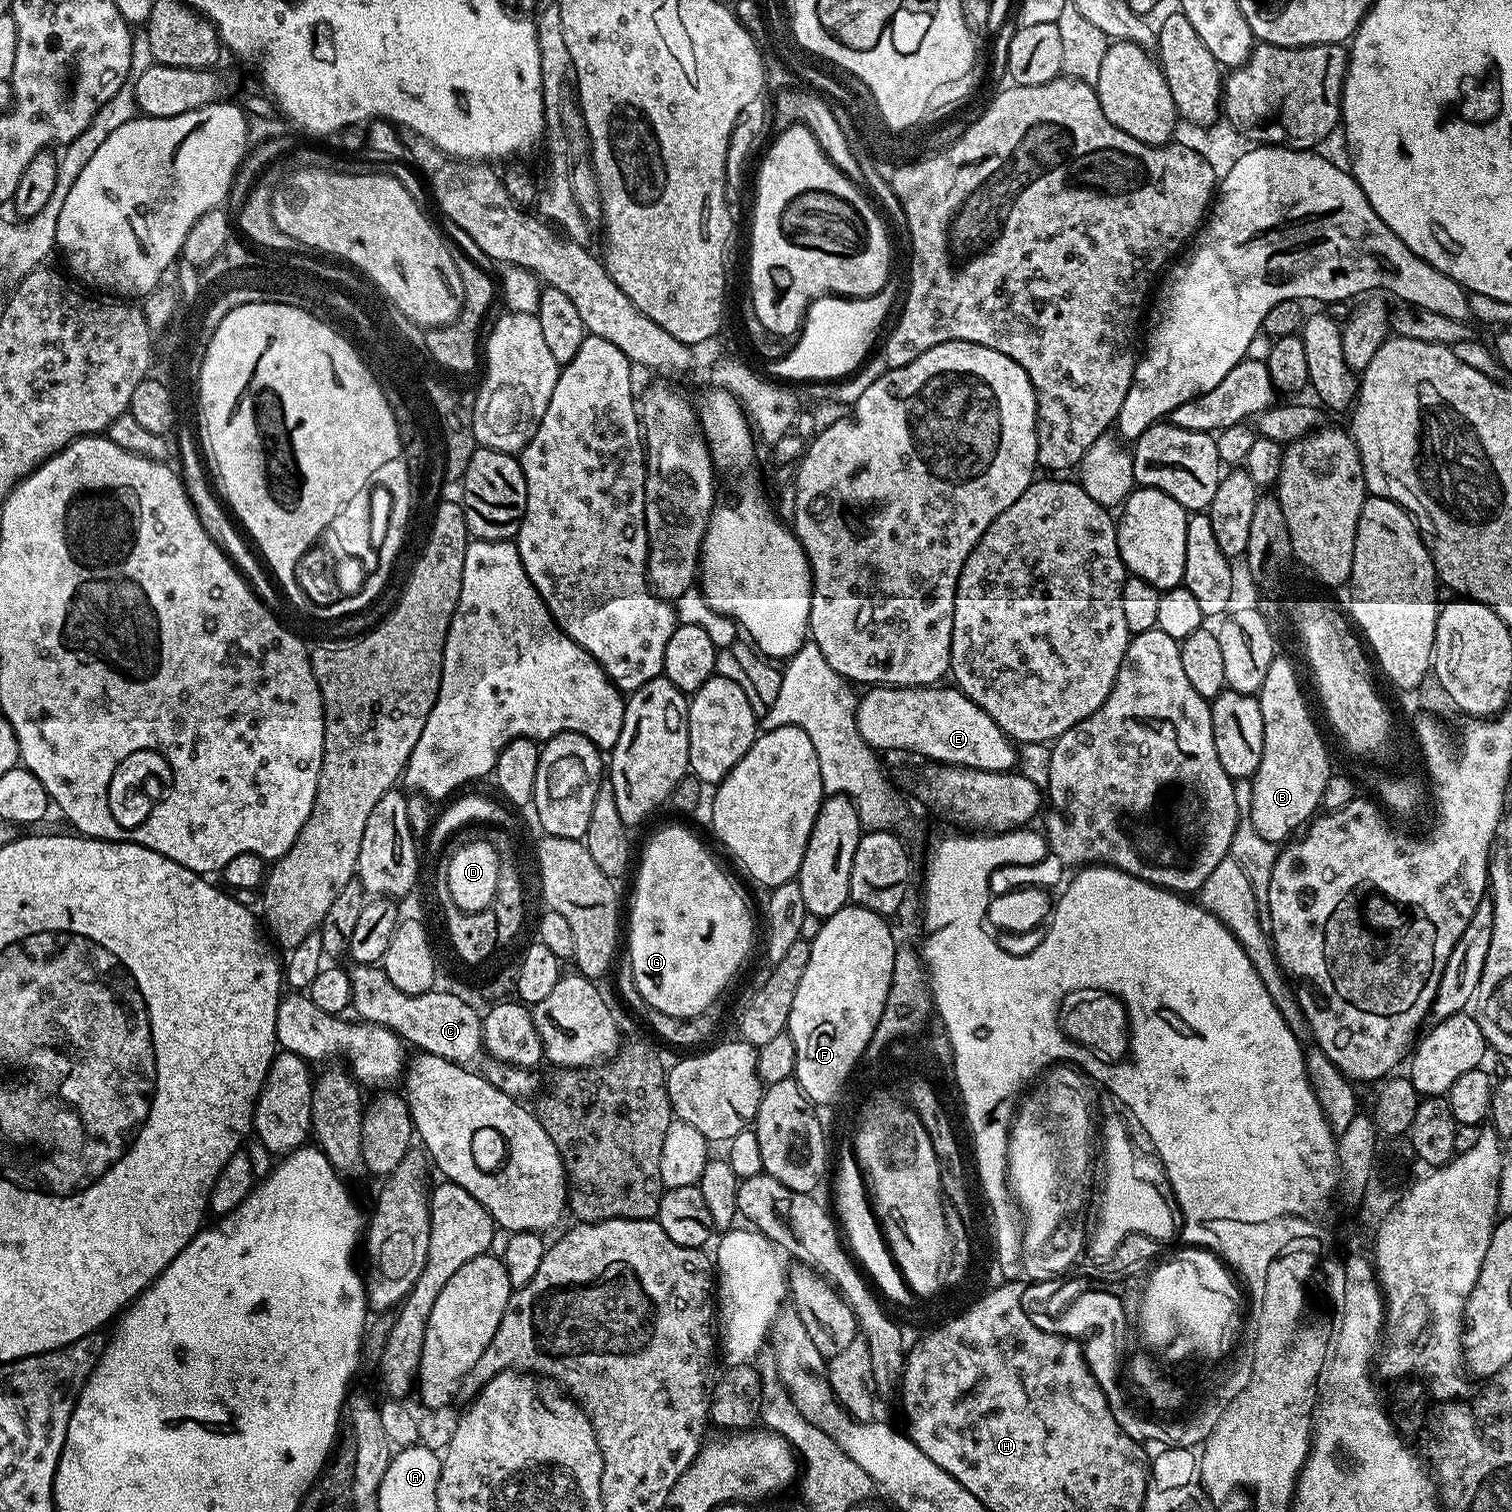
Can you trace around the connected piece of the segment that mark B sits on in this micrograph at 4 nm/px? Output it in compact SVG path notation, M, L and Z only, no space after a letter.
M1278 654L1270 662L1270 670L1266 670L1266 682L1262 682L1258 699L1262 706L1264 745L1262 762L1258 762L1256 775L1251 777L1252 820L1262 838L1279 845L1289 839L1287 836L1295 828L1303 829L1317 815L1323 790L1334 773L1334 767L1328 757L1328 748L1308 713L1296 668L1284 654Z

